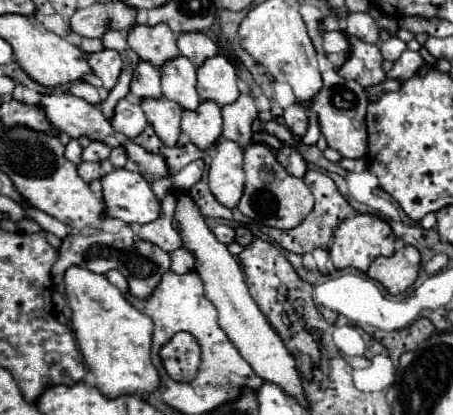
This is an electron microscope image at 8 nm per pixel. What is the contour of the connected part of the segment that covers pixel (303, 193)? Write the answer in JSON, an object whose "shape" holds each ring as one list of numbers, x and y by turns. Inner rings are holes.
{"shape":[[251,143,245,147,245,161,243,161,245,173,245,189,243,197,237,205,237,209,269,227,277,229,293,229,293,225,299,225,307,213,313,209,313,195,309,187,303,183,303,179,297,179,289,175,283,165,277,161,273,149,265,143]]}

